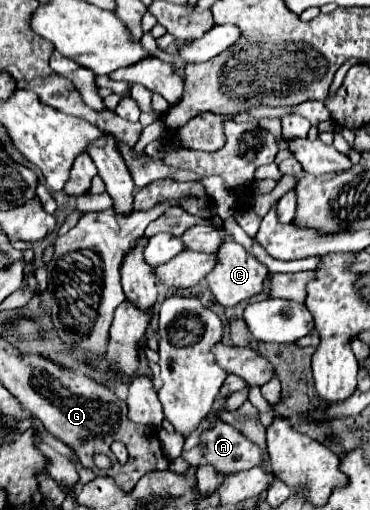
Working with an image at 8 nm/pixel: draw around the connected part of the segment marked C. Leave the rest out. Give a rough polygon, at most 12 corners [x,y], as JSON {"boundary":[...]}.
{"boundary":[[229,239],[207,275],[223,307],[263,291],[269,269]]}

